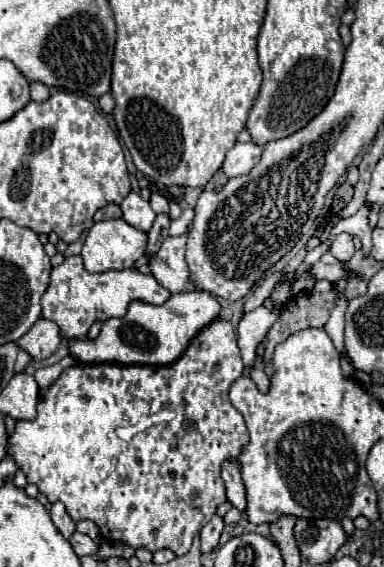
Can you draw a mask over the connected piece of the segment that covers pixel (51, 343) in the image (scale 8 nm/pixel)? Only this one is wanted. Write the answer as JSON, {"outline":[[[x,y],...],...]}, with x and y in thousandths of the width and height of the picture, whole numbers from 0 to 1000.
{"outline":[[[99,563],[83,580],[47,598],[52,612],[63,612],[63,619],[73,619],[94,637],[130,630],[156,601],[156,577],[125,563]]]}

